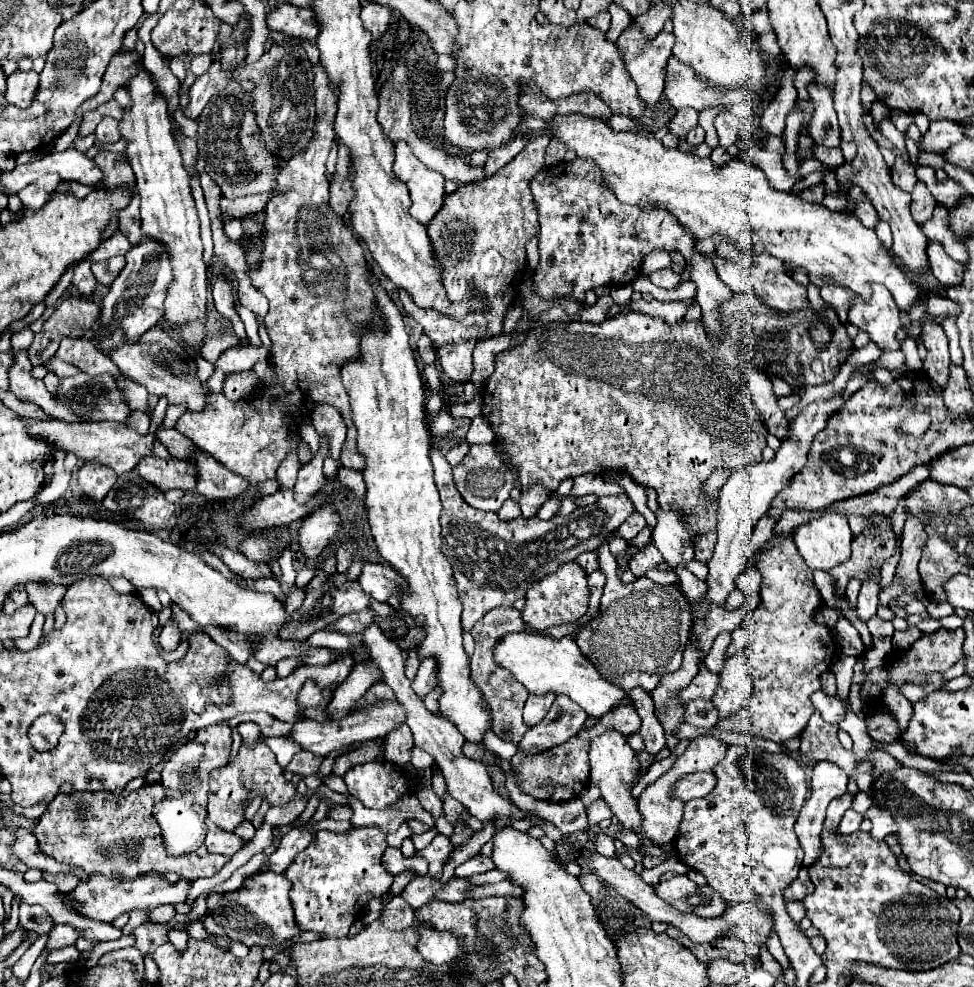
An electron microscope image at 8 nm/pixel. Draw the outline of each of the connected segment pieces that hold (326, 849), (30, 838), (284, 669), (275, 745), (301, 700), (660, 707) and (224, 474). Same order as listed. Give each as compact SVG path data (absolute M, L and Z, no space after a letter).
M352 827L346 833L318 831L284 873L292 881L290 899L298 927L302 931L326 933L326 937L346 937L364 905L384 895L392 885L394 877L380 861L386 847L386 833L378 827Z
M16 829L16 837L18 839L12 849L20 857L20 861L24 861L30 869L40 869L40 871L50 871L50 873L72 873L80 881L88 881L88 873L84 869L58 863L50 855L42 853L38 847L38 841L34 839L34 835L30 831Z
M289 658L289 659L281 660L275 665L277 677L283 678L291 674L292 667L290 666L290 662L292 661L294 662L295 670L299 665L301 665L300 658L299 659Z
M280 737L280 739L264 739L264 743L270 747L270 751L276 755L276 761L278 763L290 763L292 761L292 757L298 753L298 751L302 751L302 745L300 743L294 743L292 739L288 741L288 739L284 739L284 737Z
M306 683L302 691L296 697L296 703L300 707L326 707L332 699L332 689L318 689L314 683Z
M692 639L692 649L684 651L684 661L682 667L670 675L662 675L658 687L652 691L652 699L654 699L654 711L664 727L664 735L666 735L666 745L670 749L670 755L674 753L676 745L680 743L676 727L680 723L684 723L684 709L686 703L678 699L680 691L686 689L690 685L690 681L696 677L696 673L700 671L700 653L698 653L698 645Z
M204 451L196 453L194 463L198 463L196 491L210 501L240 497L250 485L242 475L226 469L222 463L212 459L212 455L206 455Z

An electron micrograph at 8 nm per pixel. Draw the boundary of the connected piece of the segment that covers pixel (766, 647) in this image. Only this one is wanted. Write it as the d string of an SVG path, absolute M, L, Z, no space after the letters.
M792 535L774 537L766 551L748 561L748 567L758 569L762 575L760 605L742 621L742 627L754 633L745 649L752 667L754 701L742 715L730 719L730 723L718 723L718 727L762 735L780 743L800 737L814 713L810 695L820 689L820 675L830 671L834 661L834 631L814 621L816 609L822 607L822 597L814 587L810 567L798 555Z

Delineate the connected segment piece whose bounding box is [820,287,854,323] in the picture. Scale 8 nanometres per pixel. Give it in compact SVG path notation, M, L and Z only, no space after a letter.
M820 287L820 295L828 305L832 305L838 311L840 319L848 323L848 309L852 307L850 297L854 297L854 293L846 291L846 287Z

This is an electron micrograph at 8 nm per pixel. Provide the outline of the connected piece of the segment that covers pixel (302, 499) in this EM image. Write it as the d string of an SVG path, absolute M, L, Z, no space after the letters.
M320 437L320 445L322 445L322 449L314 455L314 459L298 471L298 479L296 479L296 485L294 485L294 497L300 505L308 503L326 483L326 477L322 473L322 459L328 451L326 437Z

